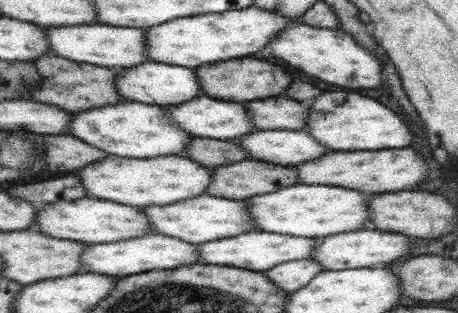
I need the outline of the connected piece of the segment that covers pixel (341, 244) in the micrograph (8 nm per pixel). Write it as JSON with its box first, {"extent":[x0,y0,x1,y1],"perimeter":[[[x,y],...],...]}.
{"extent":[310,227,420,271],"perimeter":[[[366,227],[356,231],[346,231],[341,234],[330,235],[317,239],[316,246],[312,248],[310,259],[322,265],[324,270],[340,271],[342,267],[358,269],[358,267],[374,267],[376,263],[390,263],[398,259],[406,246],[410,248],[420,247],[420,245],[406,245],[406,243],[420,243],[416,239],[404,237],[400,233],[390,233],[390,231],[378,231]]]}

